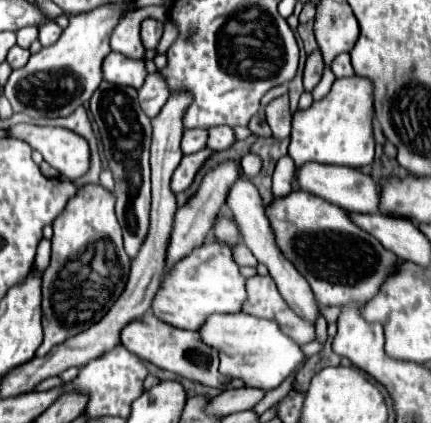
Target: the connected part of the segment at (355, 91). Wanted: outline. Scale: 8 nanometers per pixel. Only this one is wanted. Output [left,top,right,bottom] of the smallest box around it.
[289,76,375,170]

